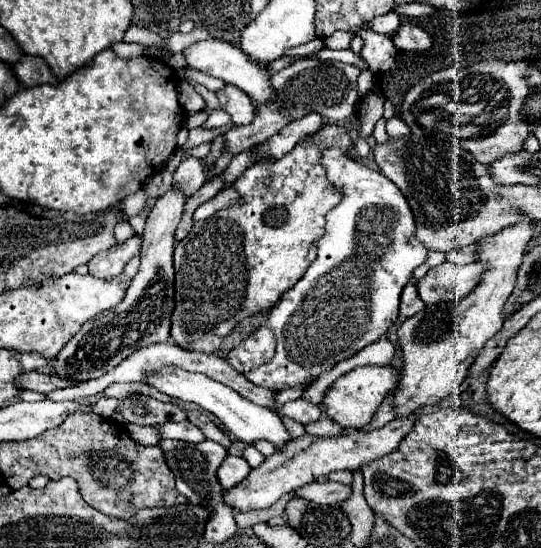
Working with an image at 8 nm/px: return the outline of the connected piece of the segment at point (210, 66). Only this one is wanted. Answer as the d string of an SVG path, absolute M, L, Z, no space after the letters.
M209 39L209 41L199 41L199 43L193 43L189 45L187 49L183 49L183 55L185 55L185 61L187 61L187 67L191 69L197 69L197 71L203 71L207 75L213 75L213 77L219 77L223 79L225 83L231 83L239 89L243 89L255 103L261 103L261 101L267 101L273 91L271 91L271 85L269 85L269 73L265 69L265 65L259 65L259 63L253 63L239 47L235 45L229 45L225 41L219 41L219 39Z

